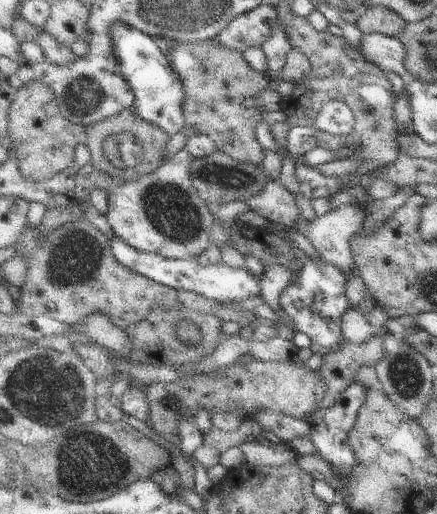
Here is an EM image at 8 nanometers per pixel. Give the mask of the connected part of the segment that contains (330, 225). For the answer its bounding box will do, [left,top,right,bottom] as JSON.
[295,205,365,277]

